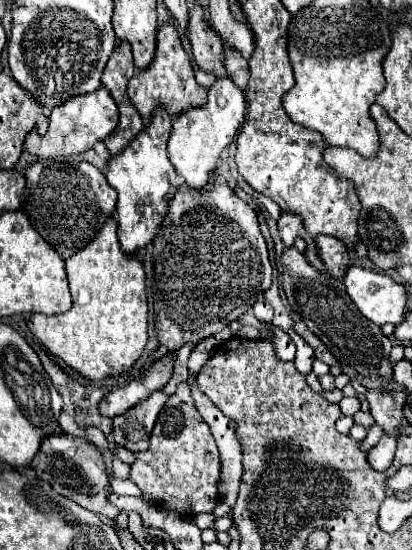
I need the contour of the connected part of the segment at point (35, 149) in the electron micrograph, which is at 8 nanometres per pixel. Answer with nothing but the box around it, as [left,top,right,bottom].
[24,85,118,159]

